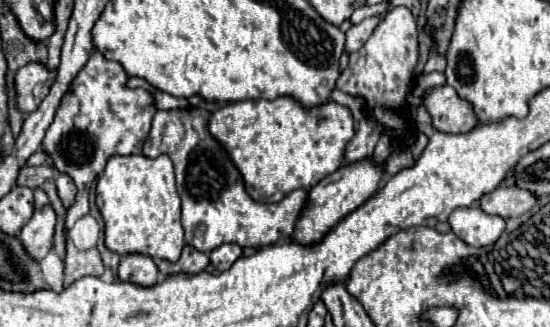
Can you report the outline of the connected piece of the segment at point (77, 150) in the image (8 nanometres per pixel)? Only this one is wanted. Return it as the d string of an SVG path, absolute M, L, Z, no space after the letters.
M97 49L91 53L85 67L77 73L71 91L63 97L43 139L43 149L53 159L55 169L67 173L77 185L75 205L87 205L89 187L103 173L111 155L133 155L141 151L155 111L153 95L145 89L129 89L127 73L119 63L107 61Z

